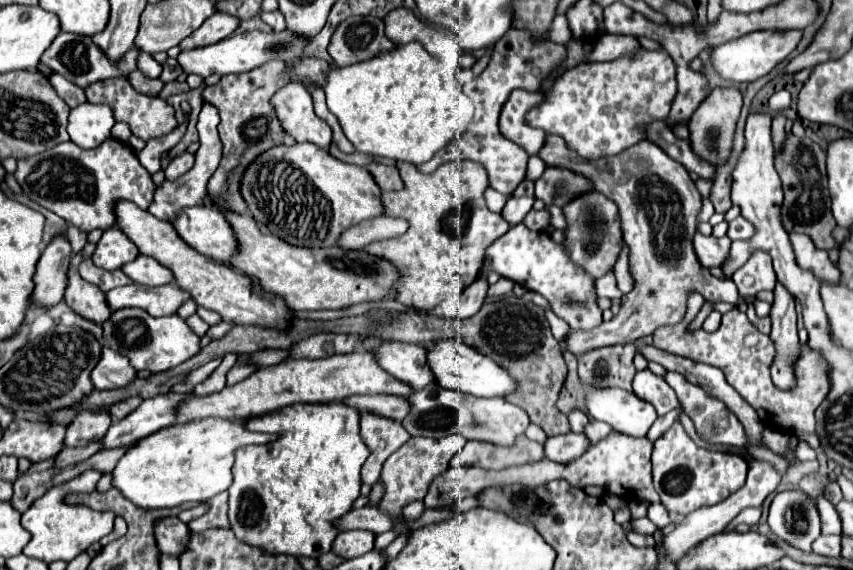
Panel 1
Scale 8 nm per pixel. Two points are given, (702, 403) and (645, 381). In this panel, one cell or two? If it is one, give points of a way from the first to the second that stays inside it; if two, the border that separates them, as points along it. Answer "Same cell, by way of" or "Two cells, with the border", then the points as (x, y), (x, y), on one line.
Two cells, with the border (664, 377), (664, 380), (666, 380), (666, 382), (674, 389), (675, 395), (678, 397), (679, 403), (682, 403), (683, 409)

